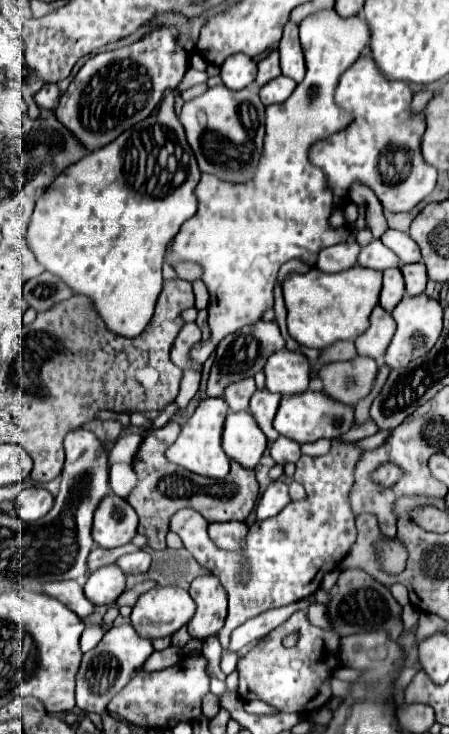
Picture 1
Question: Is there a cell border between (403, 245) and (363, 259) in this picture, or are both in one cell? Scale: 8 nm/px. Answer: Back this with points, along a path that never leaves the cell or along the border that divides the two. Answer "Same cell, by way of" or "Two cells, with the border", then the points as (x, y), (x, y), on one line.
Two cells, with the border (380, 238), (384, 242), (384, 245), (386, 245), (386, 247), (389, 247), (399, 257), (400, 265)

